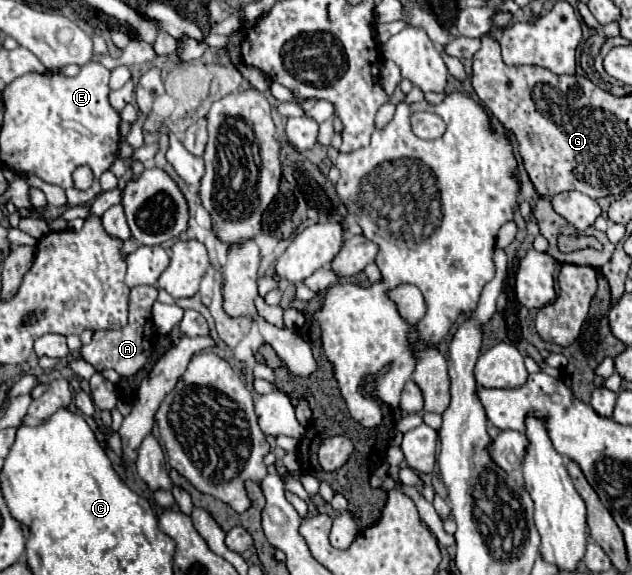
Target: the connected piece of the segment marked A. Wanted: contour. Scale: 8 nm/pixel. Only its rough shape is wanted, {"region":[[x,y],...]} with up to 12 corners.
{"region":[[132,287],[130,323],[96,331],[80,359],[138,373],[156,341],[156,287]]}

